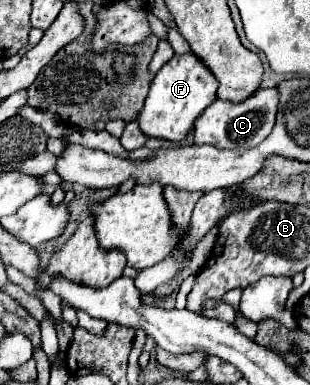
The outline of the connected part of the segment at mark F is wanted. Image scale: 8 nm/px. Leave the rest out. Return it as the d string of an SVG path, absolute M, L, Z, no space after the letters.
M174 55L154 77L144 109L138 115L140 131L146 137L180 143L194 127L196 117L216 99L218 81L196 55Z

